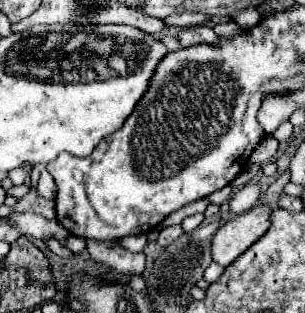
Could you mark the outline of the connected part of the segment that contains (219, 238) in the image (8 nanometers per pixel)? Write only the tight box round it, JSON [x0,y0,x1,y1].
[212,204,272,266]

